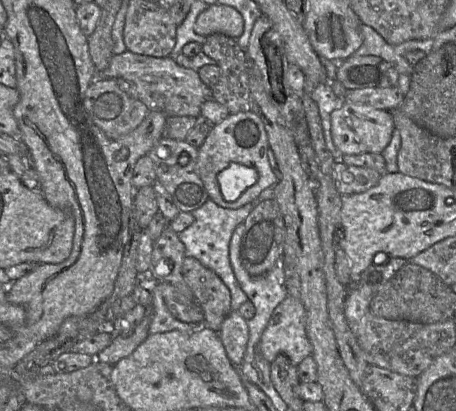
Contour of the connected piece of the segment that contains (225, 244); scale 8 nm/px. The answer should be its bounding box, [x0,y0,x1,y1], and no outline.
[177,198,256,311]

